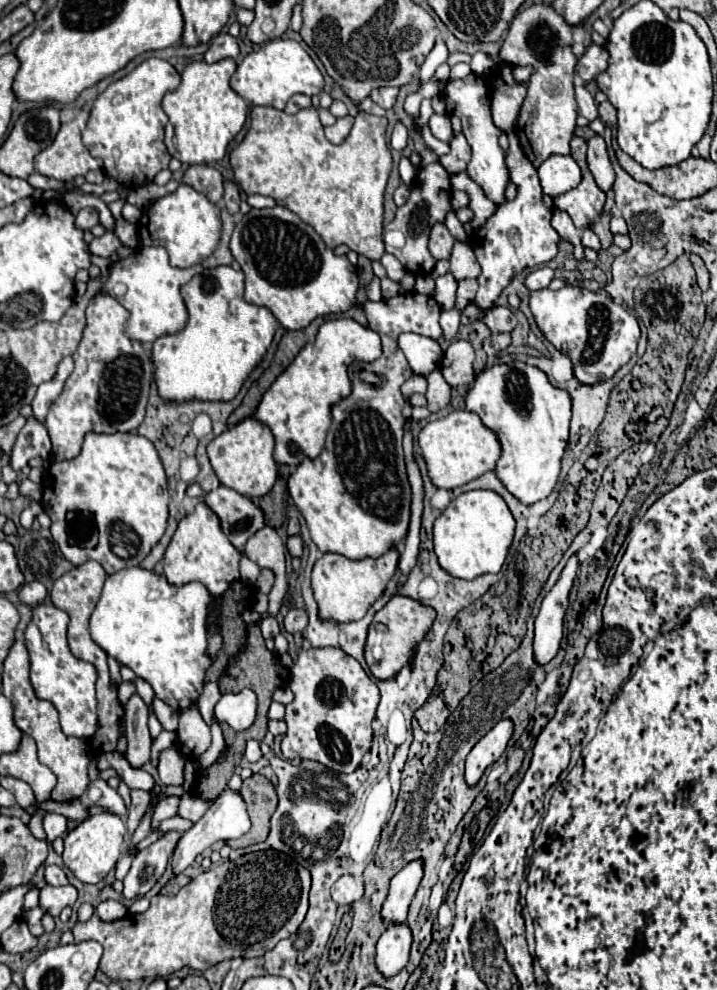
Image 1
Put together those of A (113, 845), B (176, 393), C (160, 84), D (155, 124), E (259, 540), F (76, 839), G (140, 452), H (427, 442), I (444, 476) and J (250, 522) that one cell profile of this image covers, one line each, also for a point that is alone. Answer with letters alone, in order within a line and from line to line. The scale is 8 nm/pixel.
A F
B
C D
E
G
H I
J

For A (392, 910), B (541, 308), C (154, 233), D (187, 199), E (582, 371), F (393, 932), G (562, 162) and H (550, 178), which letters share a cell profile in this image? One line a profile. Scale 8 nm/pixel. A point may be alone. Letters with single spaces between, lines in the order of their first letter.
A
B E
C D
F
G H

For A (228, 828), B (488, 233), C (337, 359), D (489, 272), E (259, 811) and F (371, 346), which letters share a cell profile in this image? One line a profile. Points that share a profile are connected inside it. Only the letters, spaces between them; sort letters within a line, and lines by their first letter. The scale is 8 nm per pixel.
A
B D
C F
E

